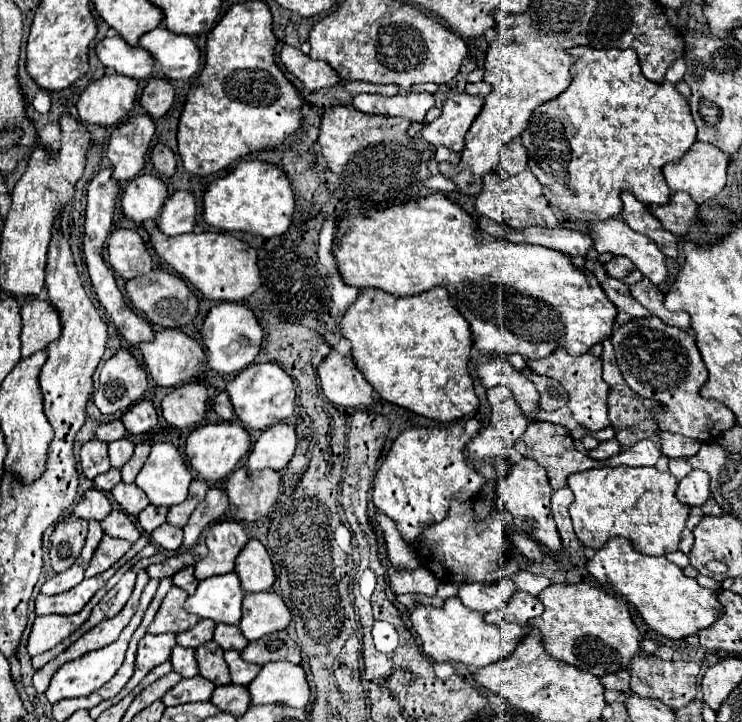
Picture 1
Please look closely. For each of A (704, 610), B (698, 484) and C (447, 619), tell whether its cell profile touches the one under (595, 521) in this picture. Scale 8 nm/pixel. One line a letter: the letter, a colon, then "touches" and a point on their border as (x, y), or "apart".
A: touches (632, 546)
B: touches (678, 499)
C: apart

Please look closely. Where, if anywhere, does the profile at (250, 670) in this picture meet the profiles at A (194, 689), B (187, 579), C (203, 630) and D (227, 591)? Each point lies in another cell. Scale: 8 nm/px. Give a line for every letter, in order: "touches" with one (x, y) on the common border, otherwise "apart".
A: apart
B: apart
C: apart
D: apart

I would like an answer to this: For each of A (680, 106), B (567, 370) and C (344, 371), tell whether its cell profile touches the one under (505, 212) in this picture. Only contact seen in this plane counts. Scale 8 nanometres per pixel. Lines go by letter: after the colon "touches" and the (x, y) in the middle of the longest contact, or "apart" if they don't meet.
A: touches (543, 193)
B: apart
C: apart

